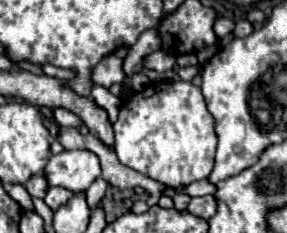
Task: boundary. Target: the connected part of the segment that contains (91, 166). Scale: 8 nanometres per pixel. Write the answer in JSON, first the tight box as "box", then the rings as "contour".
{"box":[44,150,100,192],"contour":[[[64,150],[50,158],[44,174],[50,186],[82,192],[100,176],[100,160],[90,150]]]}

